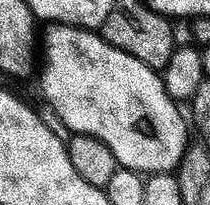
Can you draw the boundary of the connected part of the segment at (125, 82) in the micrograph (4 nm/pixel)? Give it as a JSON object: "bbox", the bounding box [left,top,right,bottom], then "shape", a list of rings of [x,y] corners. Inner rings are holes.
{"bbox":[40,25,188,176],"shape":[[[54,25],[49,28],[50,32],[44,35],[44,62],[40,67],[40,79],[42,75],[42,91],[46,94],[48,102],[54,106],[54,111],[58,114],[58,119],[67,127],[67,132],[75,135],[91,135],[100,141],[104,141],[104,145],[108,145],[108,149],[112,149],[112,153],[116,157],[119,168],[126,168],[129,171],[137,171],[143,176],[165,175],[167,173],[177,172],[179,165],[182,163],[182,156],[186,154],[188,146],[188,138],[186,139],[186,123],[182,120],[182,115],[178,112],[179,104],[170,98],[166,92],[166,86],[163,83],[163,76],[159,72],[154,71],[148,65],[144,65],[144,61],[140,61],[136,57],[132,57],[128,53],[124,53],[118,47],[115,47],[109,38],[103,37],[101,34],[95,33],[90,29],[81,27],[67,27],[65,25]]]}

